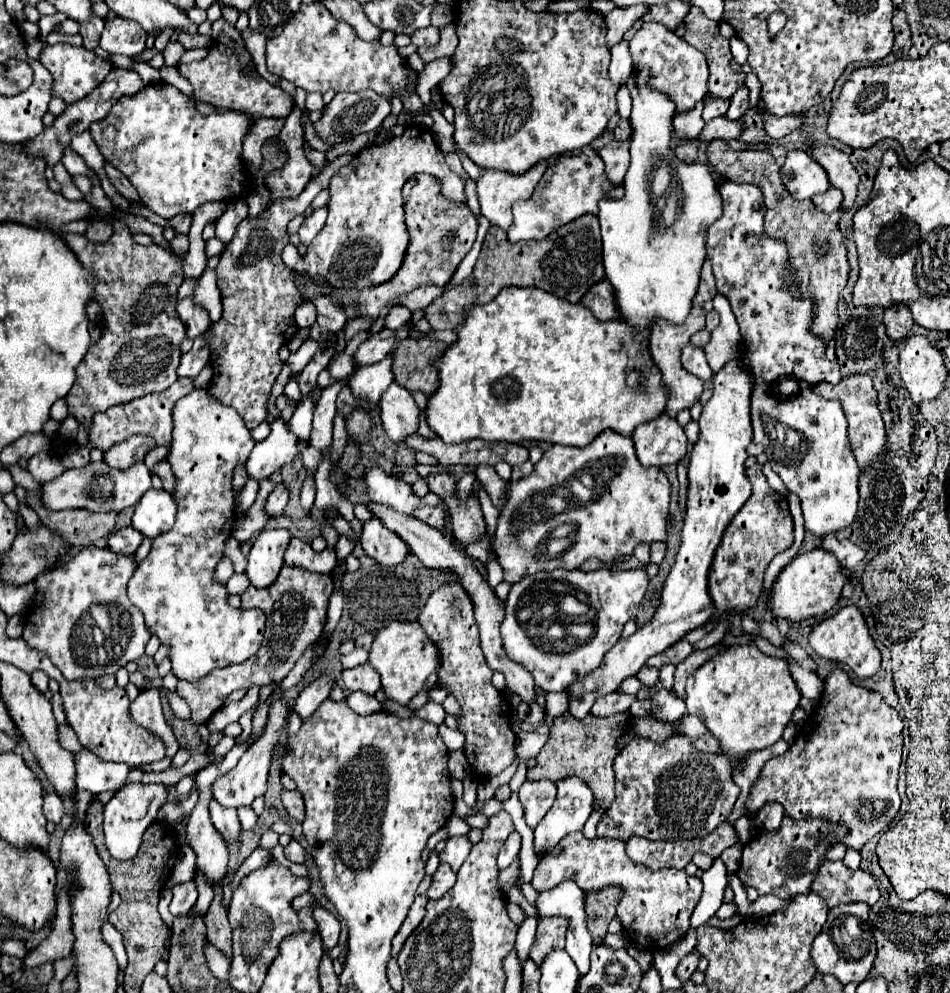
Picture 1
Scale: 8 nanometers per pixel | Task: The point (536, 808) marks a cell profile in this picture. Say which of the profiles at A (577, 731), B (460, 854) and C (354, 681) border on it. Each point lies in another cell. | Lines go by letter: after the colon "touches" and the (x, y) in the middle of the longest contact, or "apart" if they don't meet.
A: touches (541, 779)
B: apart
C: apart

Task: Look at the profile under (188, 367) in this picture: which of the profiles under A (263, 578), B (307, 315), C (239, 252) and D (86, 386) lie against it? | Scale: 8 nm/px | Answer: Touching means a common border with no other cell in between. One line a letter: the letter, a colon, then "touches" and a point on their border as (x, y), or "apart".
A: apart
B: apart
C: touches (210, 347)
D: touches (178, 365)

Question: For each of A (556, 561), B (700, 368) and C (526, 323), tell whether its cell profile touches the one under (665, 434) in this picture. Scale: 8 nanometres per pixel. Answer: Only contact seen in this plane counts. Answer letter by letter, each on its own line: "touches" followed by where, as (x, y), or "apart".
A: touches (639, 459)
B: apart
C: touches (646, 421)

